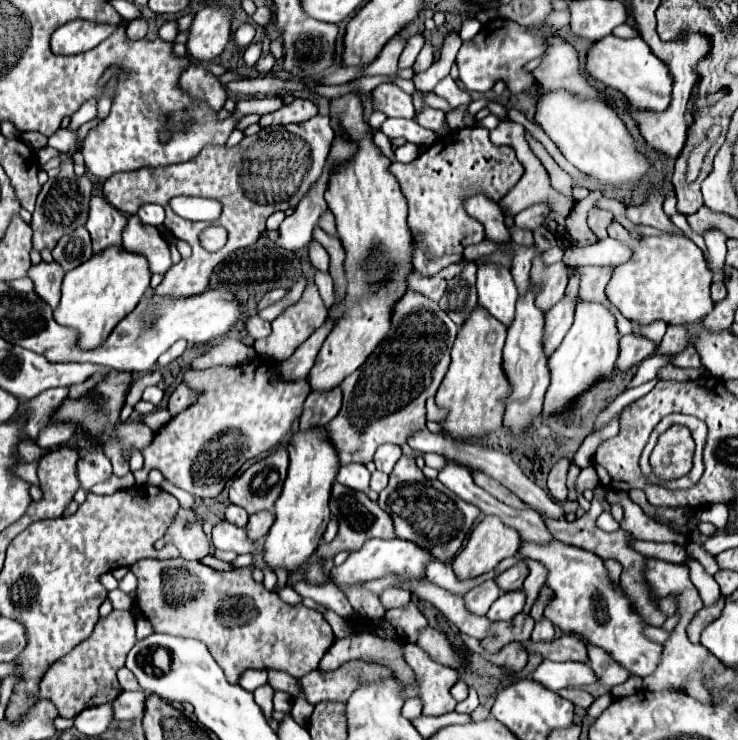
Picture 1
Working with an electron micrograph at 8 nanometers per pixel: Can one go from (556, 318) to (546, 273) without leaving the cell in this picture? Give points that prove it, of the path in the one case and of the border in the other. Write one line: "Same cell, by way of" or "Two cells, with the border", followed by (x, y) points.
Two cells, with the border (545, 312), (551, 309), (551, 307), (554, 307), (560, 300), (563, 300), (570, 276)

